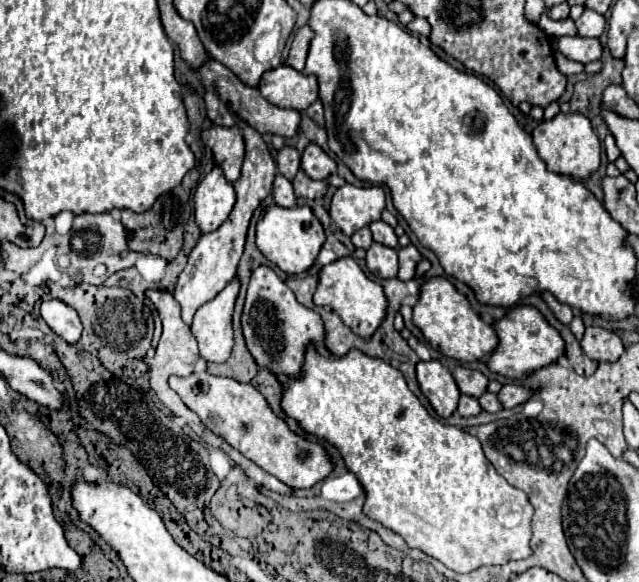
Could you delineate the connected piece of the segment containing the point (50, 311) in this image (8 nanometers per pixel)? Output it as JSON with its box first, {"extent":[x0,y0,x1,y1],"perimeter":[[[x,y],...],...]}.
{"extent":[42,299,82,345],"perimeter":[[[50,299],[42,303],[42,319],[48,323],[48,327],[60,335],[68,345],[74,345],[80,341],[82,323],[78,313],[68,307],[66,303],[58,299]]]}

